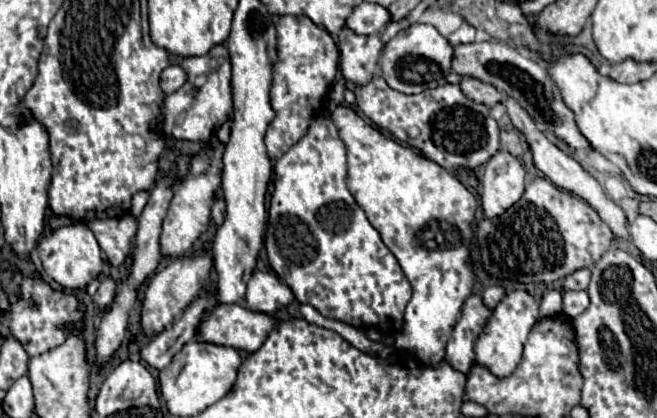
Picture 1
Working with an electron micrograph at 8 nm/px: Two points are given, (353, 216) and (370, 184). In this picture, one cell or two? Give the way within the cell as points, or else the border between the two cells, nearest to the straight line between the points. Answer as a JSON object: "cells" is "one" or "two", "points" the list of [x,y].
{"cells":"two","points":[[341,139],[342,144],[345,144],[346,147],[347,189],[353,195],[357,205],[365,212],[369,223],[380,233],[383,243],[393,254]]}

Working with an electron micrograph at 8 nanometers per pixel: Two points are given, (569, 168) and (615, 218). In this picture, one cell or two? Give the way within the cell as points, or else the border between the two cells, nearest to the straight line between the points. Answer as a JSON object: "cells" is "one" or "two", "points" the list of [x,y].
{"cells":"one","points":[[592,193]]}

